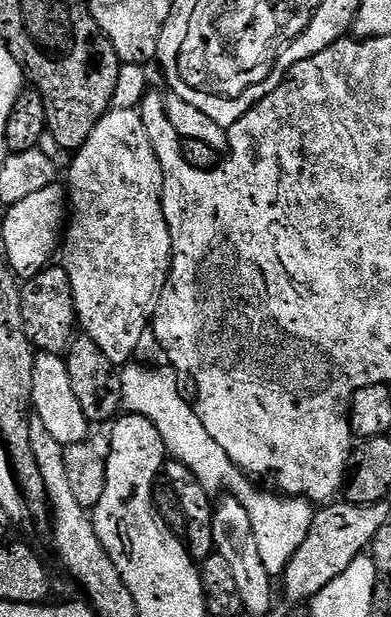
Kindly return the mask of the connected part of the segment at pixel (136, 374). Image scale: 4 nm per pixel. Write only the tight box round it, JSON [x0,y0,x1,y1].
[121,363,316,574]

